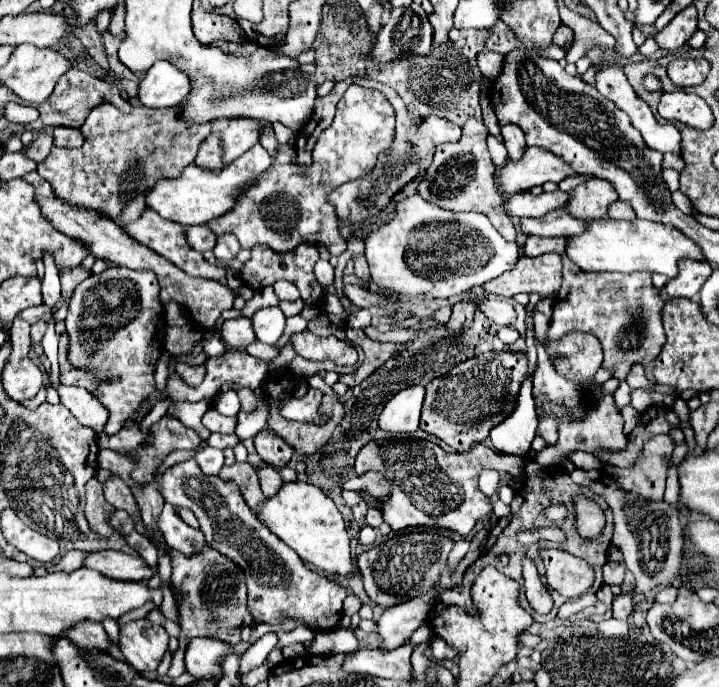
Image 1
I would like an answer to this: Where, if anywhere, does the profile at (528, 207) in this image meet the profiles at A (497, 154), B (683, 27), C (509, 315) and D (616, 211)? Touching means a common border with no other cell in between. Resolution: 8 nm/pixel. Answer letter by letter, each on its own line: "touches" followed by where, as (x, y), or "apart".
A: apart
B: apart
C: apart
D: apart

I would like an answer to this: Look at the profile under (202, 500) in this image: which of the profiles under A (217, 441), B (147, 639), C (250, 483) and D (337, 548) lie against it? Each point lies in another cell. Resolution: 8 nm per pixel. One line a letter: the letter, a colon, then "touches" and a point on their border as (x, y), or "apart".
A: apart
B: apart
C: touches (239, 489)
D: touches (287, 545)

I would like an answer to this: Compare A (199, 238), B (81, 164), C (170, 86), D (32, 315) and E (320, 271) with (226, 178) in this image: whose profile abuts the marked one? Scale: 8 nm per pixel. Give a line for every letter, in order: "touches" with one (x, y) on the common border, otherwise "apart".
A: touches (196, 224)
B: touches (161, 178)
C: apart
D: apart
E: apart

